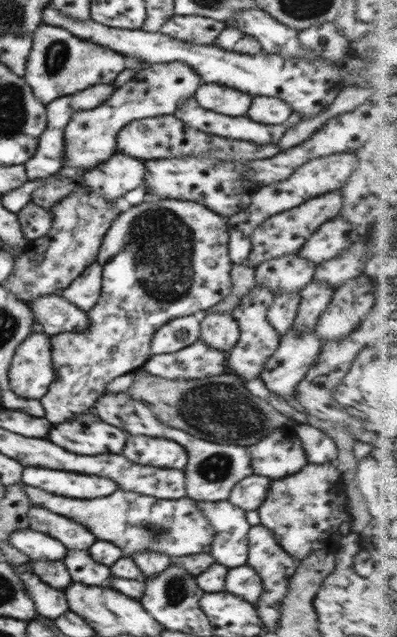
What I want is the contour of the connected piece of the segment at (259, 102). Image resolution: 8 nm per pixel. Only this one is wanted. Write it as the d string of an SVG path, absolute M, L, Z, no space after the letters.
M255 96L252 98L250 109L246 116L257 123L279 125L285 123L291 116L292 107L286 101L273 96Z

